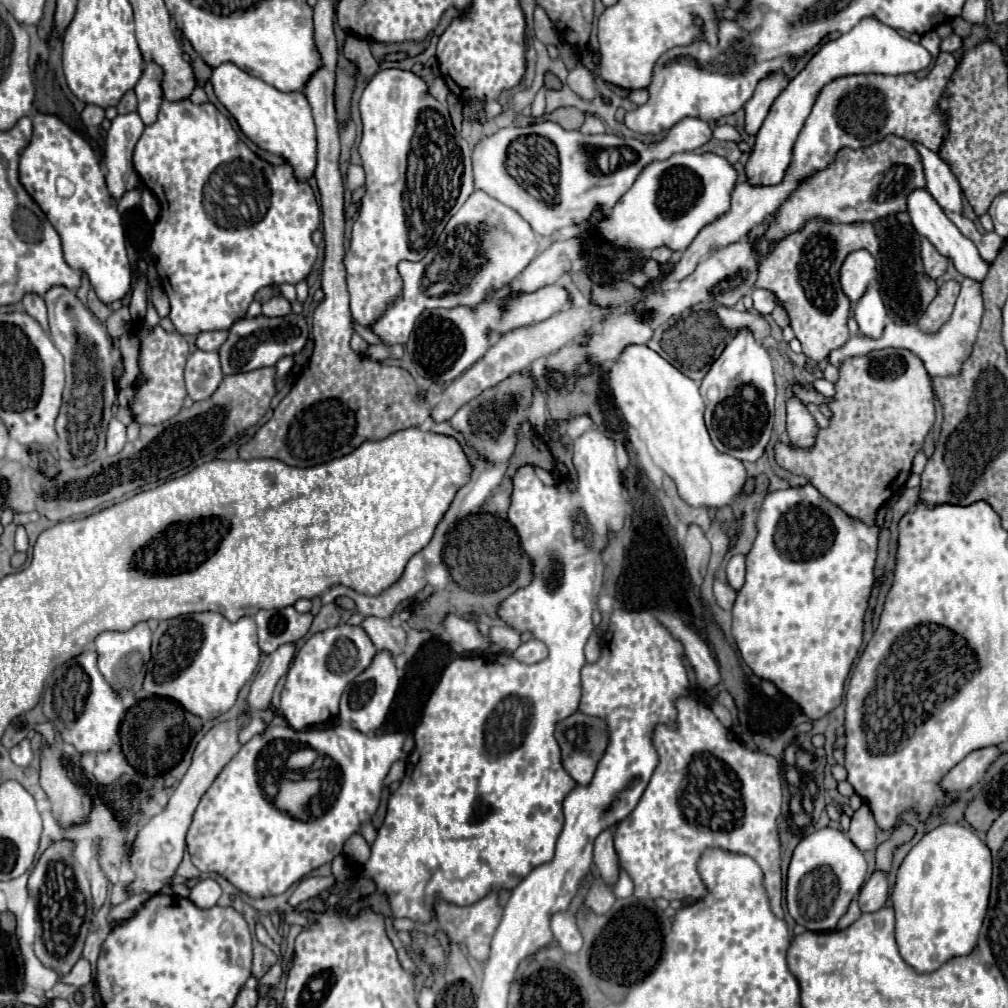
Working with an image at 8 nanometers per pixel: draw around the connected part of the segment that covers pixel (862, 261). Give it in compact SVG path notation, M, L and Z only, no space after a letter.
M860 249L846 257L840 271L840 285L844 293L850 297L850 301L856 303L866 293L874 277L876 277L876 259L868 251Z

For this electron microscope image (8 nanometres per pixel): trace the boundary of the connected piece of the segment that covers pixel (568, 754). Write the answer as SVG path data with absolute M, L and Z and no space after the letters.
M580 711L572 713L570 717L566 717L564 721L558 721L556 723L556 731L554 731L554 737L560 745L560 751L562 751L562 765L566 769L566 773L580 785L588 785L590 779L594 777L594 771L596 771L596 763L598 759L602 757L606 745L608 745L608 727L602 719L598 717L590 717L590 715L584 715Z

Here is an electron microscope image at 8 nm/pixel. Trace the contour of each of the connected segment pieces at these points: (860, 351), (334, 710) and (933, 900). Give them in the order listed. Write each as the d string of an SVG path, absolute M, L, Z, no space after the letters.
M966 279L962 283L962 291L958 295L956 307L952 317L934 333L924 333L918 325L896 325L896 323L888 323L884 329L882 339L868 339L864 335L852 335L848 339L848 343L836 351L830 353L830 363L834 367L840 367L842 361L846 361L848 357L860 357L860 355L868 355L870 351L876 349L886 349L886 347L902 347L902 349L910 349L912 353L916 353L924 365L926 371L932 377L948 377L948 375L958 375L964 361L970 357L978 329L980 329L980 319L984 313L984 305L982 305L982 285L974 283L970 279Z
M348 623L320 631L310 637L296 653L282 691L280 713L286 717L288 725L300 731L334 719L338 715L342 691L356 675L360 675L372 663L374 655L376 647L372 645L368 633L362 627L354 627Z
M960 823L928 831L904 857L892 891L896 941L900 955L918 973L932 973L956 955L968 955L982 927L992 881L992 857L986 843Z

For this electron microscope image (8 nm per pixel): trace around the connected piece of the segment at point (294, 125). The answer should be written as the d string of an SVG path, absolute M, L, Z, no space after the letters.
M234 63L212 69L212 85L220 103L238 121L242 133L260 149L280 155L294 167L296 181L308 181L316 169L316 129L304 93L282 93L272 85L248 75Z

